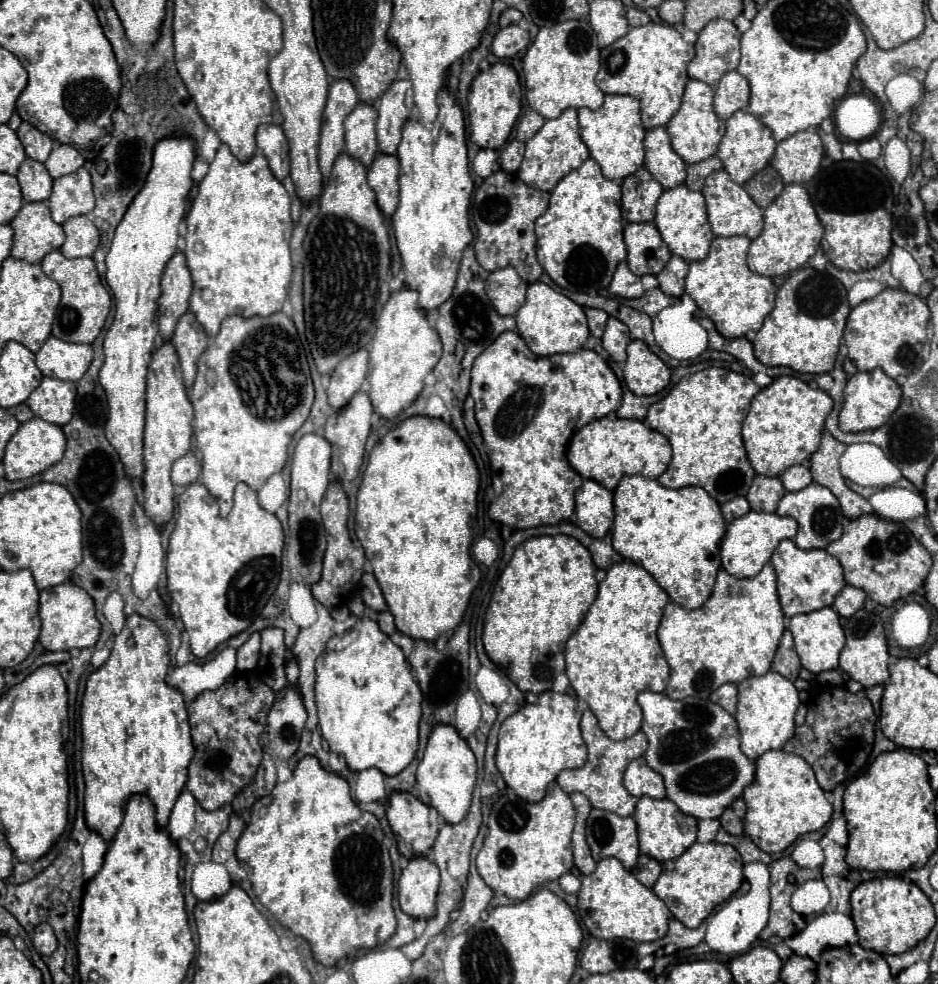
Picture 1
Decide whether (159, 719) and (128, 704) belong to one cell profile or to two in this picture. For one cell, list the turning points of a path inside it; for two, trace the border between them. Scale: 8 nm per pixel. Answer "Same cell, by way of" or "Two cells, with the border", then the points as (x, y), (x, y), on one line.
Same cell, by way of (157, 716), (141, 719), (125, 709)

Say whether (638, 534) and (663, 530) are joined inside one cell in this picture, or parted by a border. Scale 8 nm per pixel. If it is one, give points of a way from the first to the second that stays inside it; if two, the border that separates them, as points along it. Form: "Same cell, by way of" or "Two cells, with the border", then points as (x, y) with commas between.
Same cell, by way of (650, 530)

